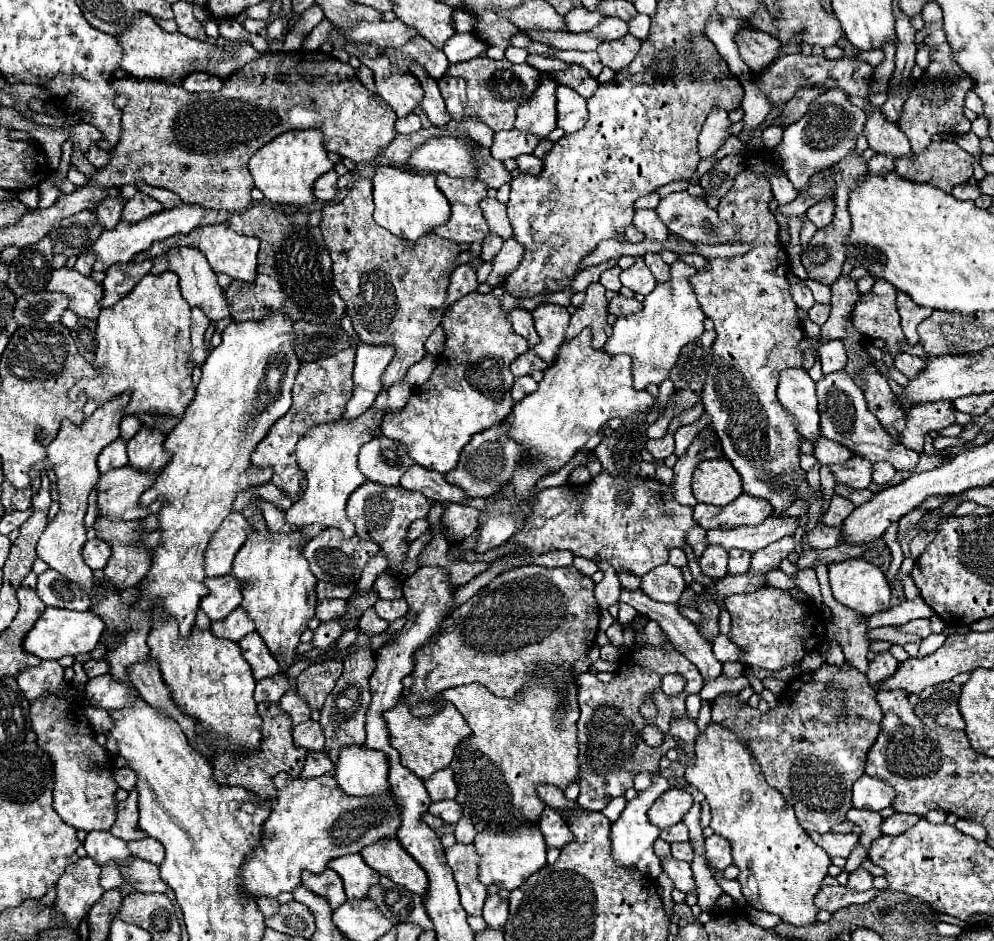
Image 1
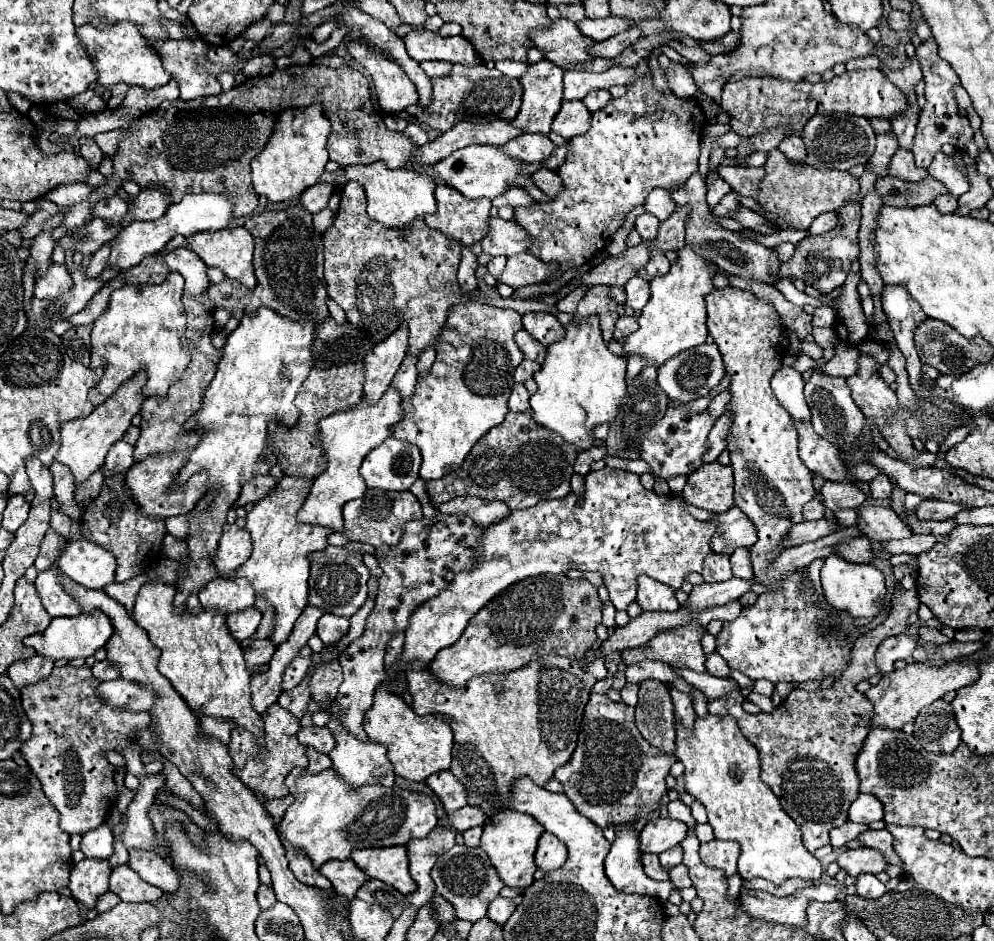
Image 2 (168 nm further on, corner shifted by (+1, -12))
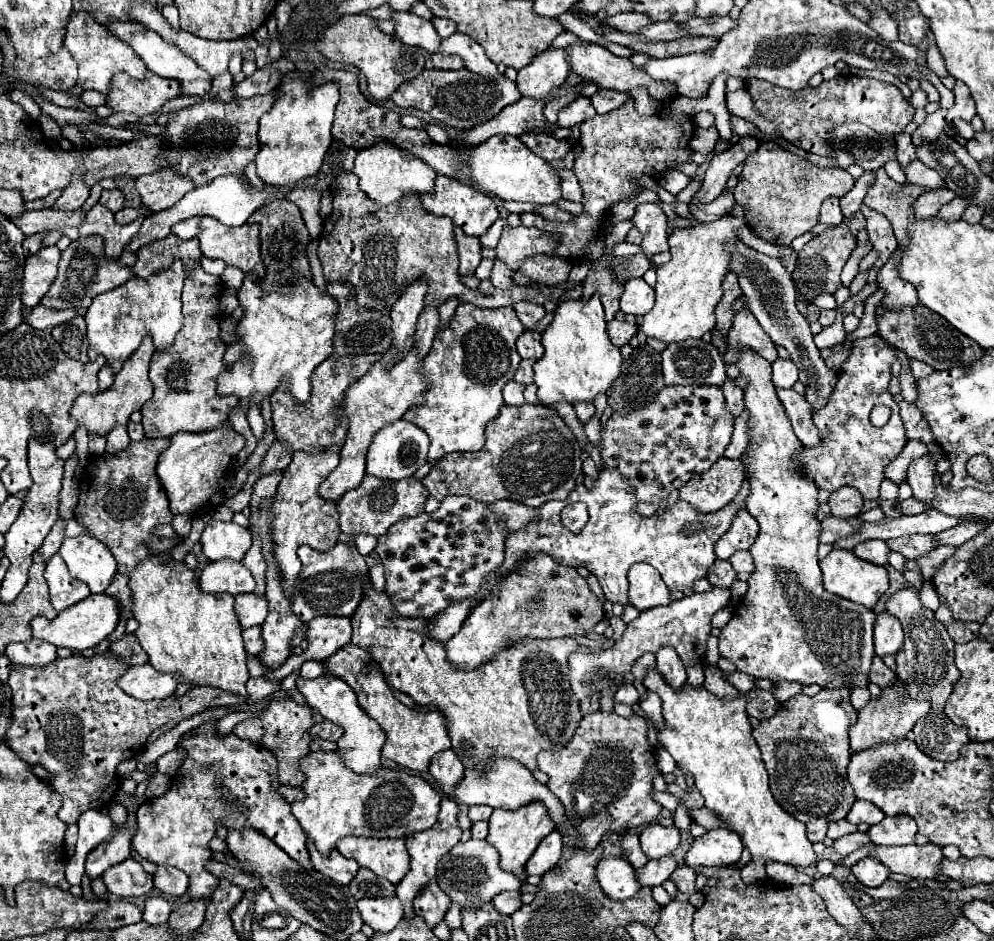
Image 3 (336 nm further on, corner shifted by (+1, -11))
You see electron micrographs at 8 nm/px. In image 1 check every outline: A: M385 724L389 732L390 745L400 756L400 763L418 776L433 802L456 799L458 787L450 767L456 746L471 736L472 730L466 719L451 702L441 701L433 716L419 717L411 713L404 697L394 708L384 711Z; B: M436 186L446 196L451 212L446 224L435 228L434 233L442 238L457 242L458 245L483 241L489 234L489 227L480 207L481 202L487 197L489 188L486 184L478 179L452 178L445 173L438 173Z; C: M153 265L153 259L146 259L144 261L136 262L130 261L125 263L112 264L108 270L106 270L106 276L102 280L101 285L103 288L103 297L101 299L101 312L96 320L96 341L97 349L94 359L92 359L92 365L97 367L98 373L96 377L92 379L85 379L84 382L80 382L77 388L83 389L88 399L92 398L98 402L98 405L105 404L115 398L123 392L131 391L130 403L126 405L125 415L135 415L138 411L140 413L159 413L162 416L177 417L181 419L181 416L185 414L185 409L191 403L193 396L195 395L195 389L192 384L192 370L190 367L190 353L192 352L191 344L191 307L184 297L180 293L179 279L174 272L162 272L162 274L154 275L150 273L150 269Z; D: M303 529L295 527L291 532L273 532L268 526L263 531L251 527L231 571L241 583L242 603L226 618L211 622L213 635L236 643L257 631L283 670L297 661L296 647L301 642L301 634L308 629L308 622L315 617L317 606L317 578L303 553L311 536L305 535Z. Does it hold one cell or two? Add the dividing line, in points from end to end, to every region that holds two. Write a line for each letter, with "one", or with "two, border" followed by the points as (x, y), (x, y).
A: two, border (449, 766), (437, 769), (423, 781)
B: one
C: two, border (149, 273), (146, 273), (118, 301), (111, 306), (101, 309)
D: two, border (240, 607), (253, 621), (256, 630)

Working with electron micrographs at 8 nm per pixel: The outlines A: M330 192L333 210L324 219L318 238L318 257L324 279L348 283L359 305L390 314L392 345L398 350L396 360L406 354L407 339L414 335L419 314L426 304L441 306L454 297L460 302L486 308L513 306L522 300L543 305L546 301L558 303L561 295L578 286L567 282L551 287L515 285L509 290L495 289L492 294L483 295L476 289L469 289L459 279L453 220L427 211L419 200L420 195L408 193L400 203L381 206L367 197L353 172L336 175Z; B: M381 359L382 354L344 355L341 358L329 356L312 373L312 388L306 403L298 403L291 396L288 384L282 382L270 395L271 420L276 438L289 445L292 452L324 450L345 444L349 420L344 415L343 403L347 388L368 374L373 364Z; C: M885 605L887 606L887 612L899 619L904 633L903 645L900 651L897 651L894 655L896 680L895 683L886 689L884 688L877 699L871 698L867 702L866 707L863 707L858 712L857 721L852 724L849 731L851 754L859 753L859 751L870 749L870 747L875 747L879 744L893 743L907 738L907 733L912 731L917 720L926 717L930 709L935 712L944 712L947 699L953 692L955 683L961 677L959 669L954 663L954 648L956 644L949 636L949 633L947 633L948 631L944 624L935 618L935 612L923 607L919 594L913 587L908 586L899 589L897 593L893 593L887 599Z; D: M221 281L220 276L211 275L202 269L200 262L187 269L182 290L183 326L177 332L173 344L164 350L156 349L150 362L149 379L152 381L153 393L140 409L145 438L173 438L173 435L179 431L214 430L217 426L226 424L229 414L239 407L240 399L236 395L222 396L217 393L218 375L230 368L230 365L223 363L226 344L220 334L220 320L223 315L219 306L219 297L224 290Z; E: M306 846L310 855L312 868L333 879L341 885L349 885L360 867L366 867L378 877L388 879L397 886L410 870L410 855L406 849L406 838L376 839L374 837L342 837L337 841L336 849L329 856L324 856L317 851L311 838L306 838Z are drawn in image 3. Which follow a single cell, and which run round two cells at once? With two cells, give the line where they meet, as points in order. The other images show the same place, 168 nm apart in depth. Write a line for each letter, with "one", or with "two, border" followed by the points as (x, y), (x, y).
A: two, border (426, 303), (424, 296), (427, 292), (427, 283), (420, 277), (402, 292), (389, 312)
B: one
C: two, border (895, 683), (902, 693), (913, 699), (924, 699), (931, 708)
D: one
E: two, border (335, 849), (345, 857), (352, 858), (360, 866)

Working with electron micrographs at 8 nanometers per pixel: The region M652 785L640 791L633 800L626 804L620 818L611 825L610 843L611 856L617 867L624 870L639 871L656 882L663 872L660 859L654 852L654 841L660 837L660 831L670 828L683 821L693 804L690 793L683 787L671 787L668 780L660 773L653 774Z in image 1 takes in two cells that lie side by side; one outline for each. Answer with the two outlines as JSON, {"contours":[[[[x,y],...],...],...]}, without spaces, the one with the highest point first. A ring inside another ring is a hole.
{"contours":[[[[660,773],[653,774],[652,785],[646,790],[640,791],[633,800],[626,804],[626,808],[621,812],[620,818],[611,825],[610,843],[611,856],[617,867],[623,867],[624,870],[639,871],[656,882],[663,872],[660,859],[654,852],[654,841],[660,837],[660,830],[654,827],[654,824],[648,820],[648,809],[652,807],[655,800],[670,789],[670,784]]],[[[670,787],[648,809],[648,820],[662,831],[683,821],[692,804],[692,795],[683,787]]]]}

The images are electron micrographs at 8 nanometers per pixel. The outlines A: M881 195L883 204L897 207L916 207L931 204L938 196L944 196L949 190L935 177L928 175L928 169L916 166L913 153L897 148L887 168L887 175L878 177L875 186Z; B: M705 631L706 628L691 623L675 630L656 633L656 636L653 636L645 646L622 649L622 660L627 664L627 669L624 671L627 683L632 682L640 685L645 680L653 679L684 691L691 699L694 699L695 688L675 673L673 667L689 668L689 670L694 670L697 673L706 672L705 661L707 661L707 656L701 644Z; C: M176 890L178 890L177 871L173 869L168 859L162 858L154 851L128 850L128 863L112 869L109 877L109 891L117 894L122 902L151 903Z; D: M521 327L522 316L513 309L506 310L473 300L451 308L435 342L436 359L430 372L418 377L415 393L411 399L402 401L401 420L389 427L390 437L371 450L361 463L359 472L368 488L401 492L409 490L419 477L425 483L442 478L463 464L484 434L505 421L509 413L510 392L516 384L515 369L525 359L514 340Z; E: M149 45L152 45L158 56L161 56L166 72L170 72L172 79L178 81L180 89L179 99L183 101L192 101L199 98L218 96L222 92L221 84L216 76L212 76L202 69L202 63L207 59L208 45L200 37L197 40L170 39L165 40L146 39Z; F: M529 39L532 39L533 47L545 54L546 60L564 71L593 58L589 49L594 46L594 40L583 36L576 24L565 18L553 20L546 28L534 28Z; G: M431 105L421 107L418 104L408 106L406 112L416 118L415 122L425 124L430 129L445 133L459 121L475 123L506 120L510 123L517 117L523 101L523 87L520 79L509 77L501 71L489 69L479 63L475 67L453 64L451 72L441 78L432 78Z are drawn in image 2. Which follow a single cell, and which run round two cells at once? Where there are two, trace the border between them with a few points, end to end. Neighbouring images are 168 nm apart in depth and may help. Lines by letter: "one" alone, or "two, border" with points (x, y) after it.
A: two, border (887, 175), (894, 175), (907, 181), (919, 181), (927, 176)
B: two, border (627, 665), (643, 658), (648, 658), (663, 661), (672, 667)
C: two, border (128, 862), (128, 865), (143, 879), (148, 883), (156, 885), (164, 893)
D: two, border (390, 437), (408, 441), (419, 450), (421, 456), (420, 476)
E: one
F: one
G: one

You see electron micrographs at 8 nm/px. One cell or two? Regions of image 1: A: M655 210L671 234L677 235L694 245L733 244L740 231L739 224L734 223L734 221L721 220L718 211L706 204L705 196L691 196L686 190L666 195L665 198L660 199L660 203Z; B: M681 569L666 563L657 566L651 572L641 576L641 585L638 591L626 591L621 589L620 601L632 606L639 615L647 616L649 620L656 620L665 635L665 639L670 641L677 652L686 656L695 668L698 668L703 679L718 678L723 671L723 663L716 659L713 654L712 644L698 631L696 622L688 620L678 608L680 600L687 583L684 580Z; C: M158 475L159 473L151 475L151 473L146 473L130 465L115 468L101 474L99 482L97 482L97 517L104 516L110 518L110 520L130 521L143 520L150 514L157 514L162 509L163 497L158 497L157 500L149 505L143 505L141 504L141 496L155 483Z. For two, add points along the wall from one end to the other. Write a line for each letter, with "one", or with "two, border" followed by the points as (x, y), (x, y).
A: one
B: two, border (640, 589), (652, 599), (676, 604)
C: one

